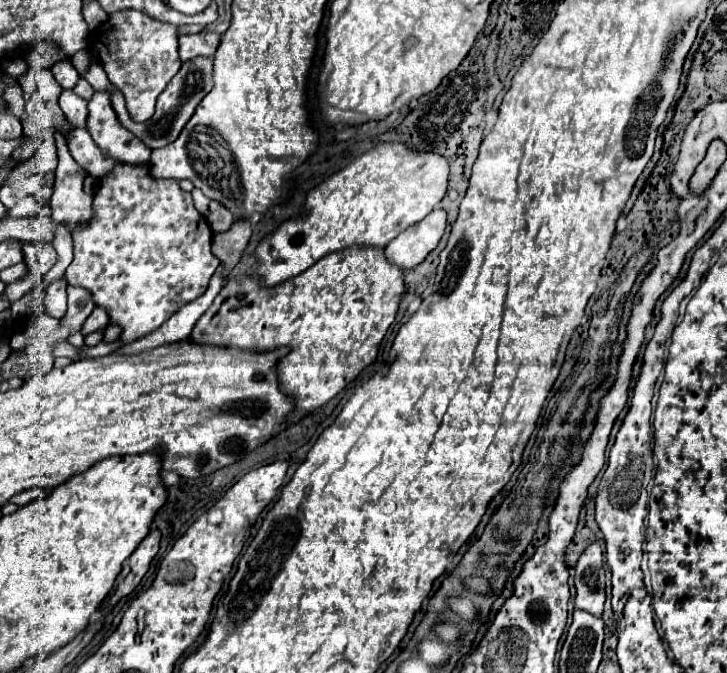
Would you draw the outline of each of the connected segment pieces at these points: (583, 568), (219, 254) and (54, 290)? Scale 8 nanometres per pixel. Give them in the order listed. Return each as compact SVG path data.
M600 542L590 544L576 564L576 608L586 610L594 616L602 616L604 606L604 588L606 588L606 572L604 572L604 554Z
M234 222L228 232L214 236L212 254L224 266L224 276L228 276L230 270L240 262L246 246L250 242L250 236L252 236L250 222Z
M60 276L48 286L46 312L54 318L62 318L66 314L66 288L68 288L68 282L64 276Z

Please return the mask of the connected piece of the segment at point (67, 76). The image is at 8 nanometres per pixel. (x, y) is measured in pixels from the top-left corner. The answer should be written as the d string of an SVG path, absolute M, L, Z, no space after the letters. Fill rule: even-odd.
M62 60L62 62L56 62L54 64L54 68L50 68L50 72L54 74L54 78L56 78L56 82L62 86L62 88L66 88L66 90L72 90L74 86L76 86L76 82L78 82L78 72L74 70L74 66L72 66L72 62L70 60Z

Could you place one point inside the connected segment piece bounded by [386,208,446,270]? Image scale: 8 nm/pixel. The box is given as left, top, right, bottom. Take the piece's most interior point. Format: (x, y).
(408, 249)

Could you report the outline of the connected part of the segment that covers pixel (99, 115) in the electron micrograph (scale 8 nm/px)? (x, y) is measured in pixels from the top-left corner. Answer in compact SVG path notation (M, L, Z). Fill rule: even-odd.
M94 94L88 102L86 128L100 150L112 158L120 158L124 164L146 164L150 160L150 150L118 122L108 94Z

